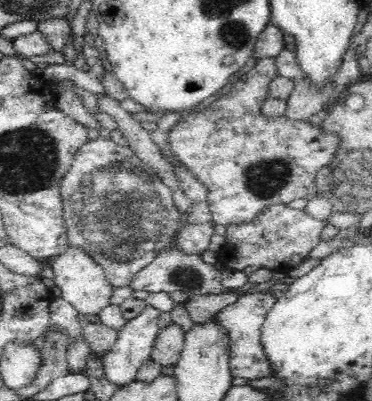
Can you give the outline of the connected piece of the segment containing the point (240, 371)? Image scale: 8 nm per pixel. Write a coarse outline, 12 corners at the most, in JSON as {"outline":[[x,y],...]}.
{"outline":[[247,293],[221,313],[235,378],[272,376],[260,336],[276,300]]}

